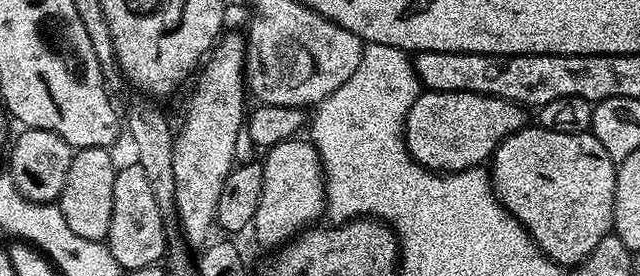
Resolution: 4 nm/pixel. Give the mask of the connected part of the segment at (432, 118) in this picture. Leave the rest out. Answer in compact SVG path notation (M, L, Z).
M422 90L415 105L411 105L411 113L407 113L405 144L413 160L429 171L466 171L492 160L497 146L526 126L525 115L526 108L520 103L512 103L494 95Z

